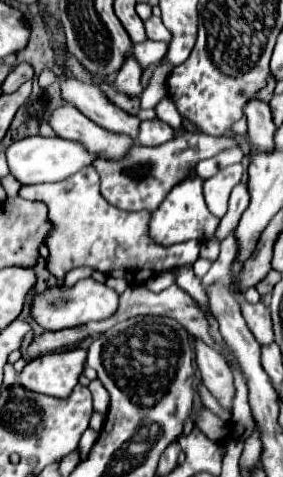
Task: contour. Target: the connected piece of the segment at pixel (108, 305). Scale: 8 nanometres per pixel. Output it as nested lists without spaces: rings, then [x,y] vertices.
[[[83,278],[75,286],[57,284],[53,288],[47,288],[33,296],[33,302],[29,306],[29,316],[47,332],[57,332],[65,328],[75,328],[87,322],[105,320],[115,314],[119,306],[119,294],[111,288],[107,288],[101,282],[95,282],[93,278]]]

